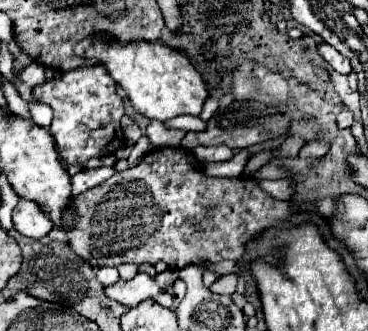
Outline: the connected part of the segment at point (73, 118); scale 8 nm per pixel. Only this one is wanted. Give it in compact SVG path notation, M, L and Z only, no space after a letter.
M102 65L78 67L60 77L36 85L34 97L50 105L54 119L50 131L56 139L56 151L66 165L82 165L92 157L100 157L104 149L112 147L118 137L118 123L124 115L124 101L116 91L116 81L110 79Z

